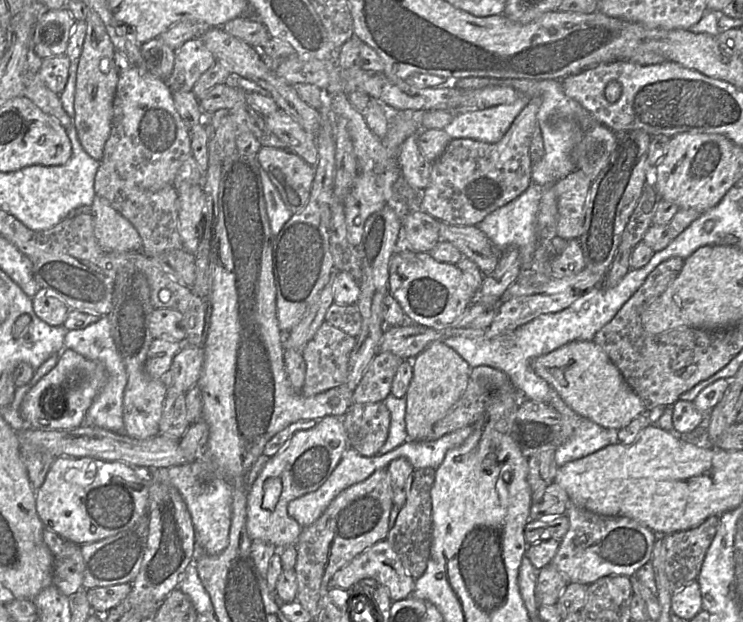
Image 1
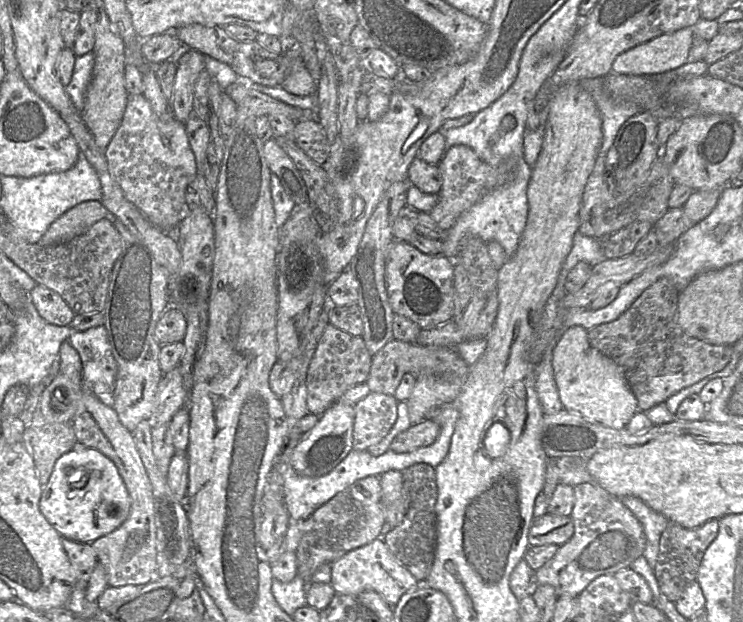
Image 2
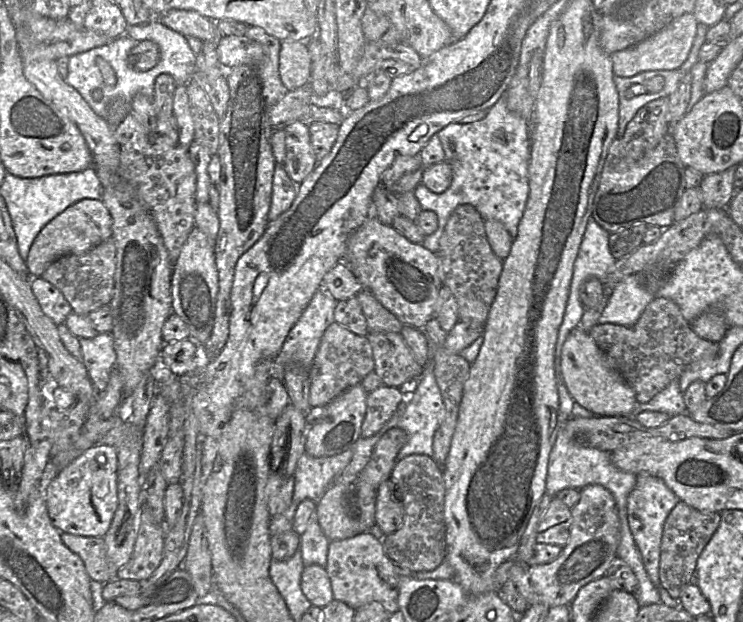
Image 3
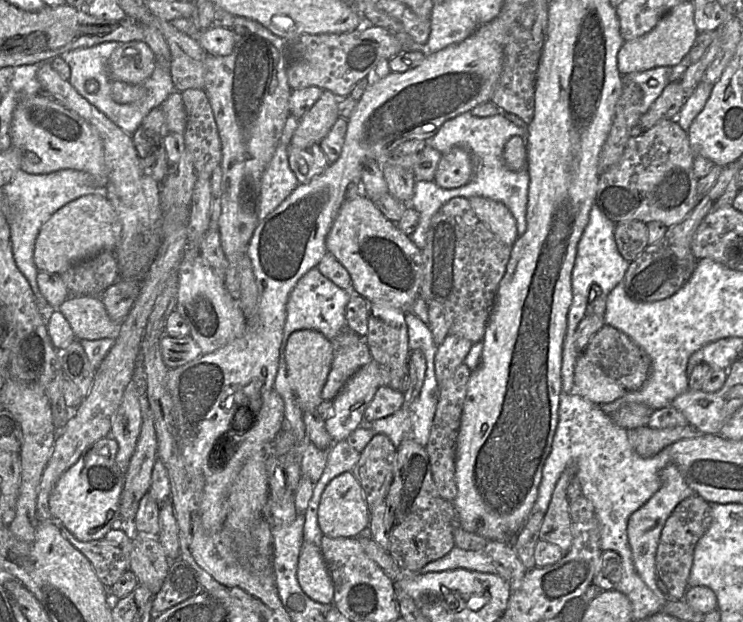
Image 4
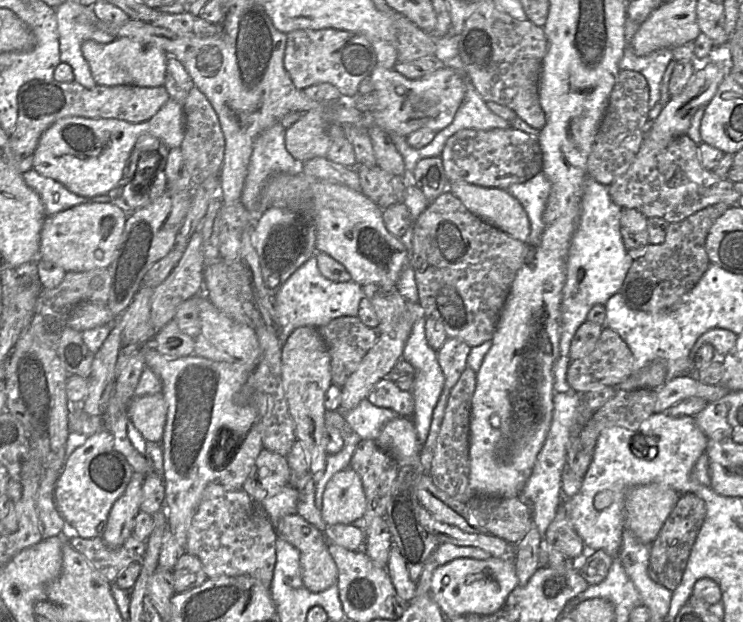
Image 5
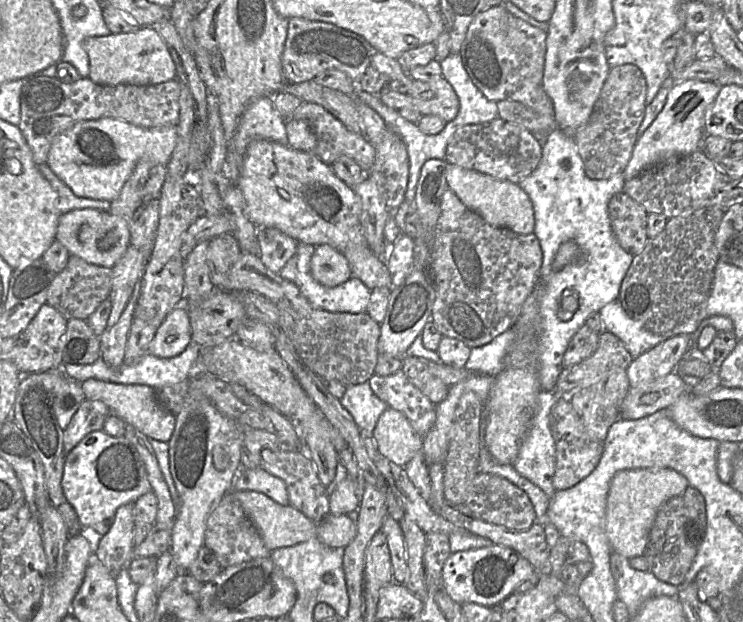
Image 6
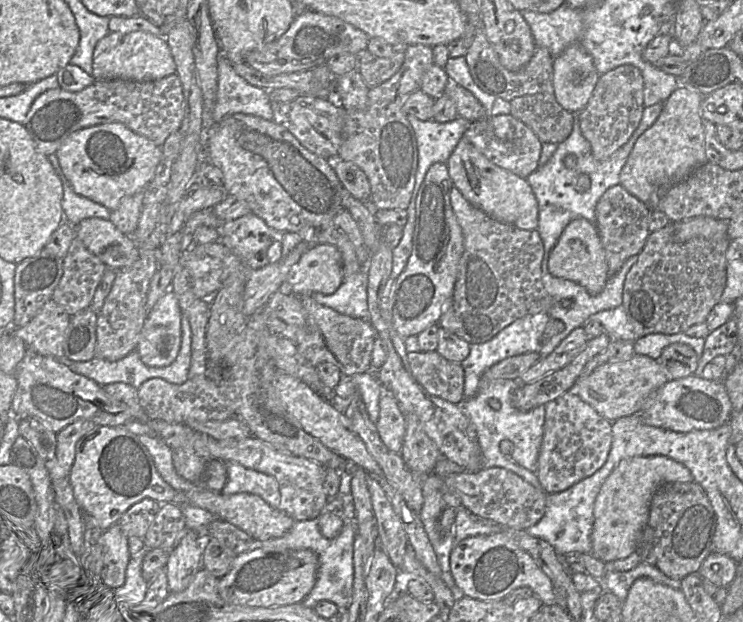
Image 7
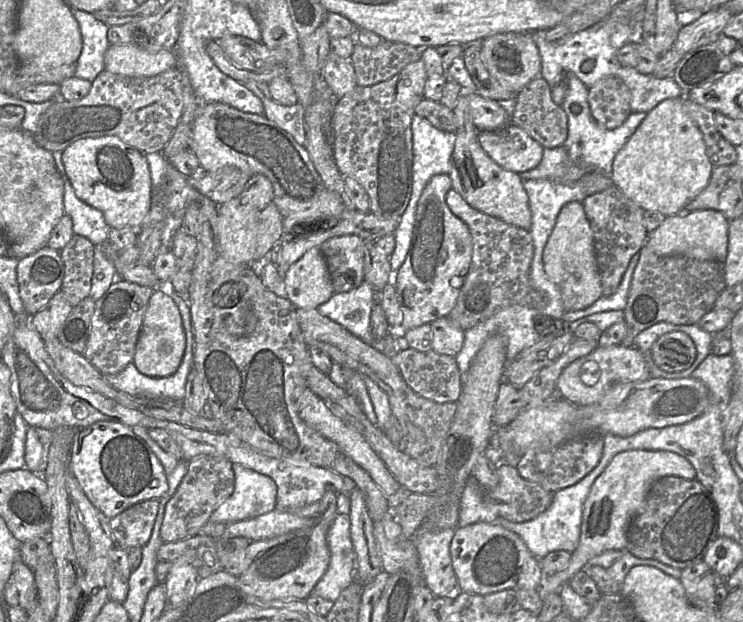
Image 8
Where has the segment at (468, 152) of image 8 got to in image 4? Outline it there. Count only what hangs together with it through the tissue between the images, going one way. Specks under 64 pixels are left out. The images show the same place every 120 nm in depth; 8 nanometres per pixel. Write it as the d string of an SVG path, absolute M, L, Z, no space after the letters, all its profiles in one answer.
M480 196L468 198L476 216L504 244L512 246L519 237L516 221L501 202Z

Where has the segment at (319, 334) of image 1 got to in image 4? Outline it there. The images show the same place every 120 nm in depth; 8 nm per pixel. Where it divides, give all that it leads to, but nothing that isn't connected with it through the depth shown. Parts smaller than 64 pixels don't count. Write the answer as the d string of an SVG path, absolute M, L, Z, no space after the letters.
M349 328L342 329L333 340L333 361L321 391L322 400L333 400L346 382L372 360L365 337Z

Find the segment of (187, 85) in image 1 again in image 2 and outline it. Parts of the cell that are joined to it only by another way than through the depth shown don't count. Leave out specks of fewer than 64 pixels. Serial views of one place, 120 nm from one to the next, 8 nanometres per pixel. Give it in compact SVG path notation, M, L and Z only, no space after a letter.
M191 48L176 63L171 109L174 117L184 125L193 110L195 80L204 69L205 55Z

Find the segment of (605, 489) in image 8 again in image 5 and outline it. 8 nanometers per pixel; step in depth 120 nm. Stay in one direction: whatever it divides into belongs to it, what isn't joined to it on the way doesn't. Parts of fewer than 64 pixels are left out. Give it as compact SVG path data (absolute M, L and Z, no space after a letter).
M656 483L631 488L626 497L624 527L639 541L651 545L679 498L676 490Z

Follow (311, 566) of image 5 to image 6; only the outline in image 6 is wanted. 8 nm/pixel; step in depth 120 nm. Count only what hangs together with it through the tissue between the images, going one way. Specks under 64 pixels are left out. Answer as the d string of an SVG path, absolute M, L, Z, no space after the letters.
M234 491L233 495L256 526L265 546L270 550L294 546L317 537L318 525L290 505L280 505L268 496L255 491Z

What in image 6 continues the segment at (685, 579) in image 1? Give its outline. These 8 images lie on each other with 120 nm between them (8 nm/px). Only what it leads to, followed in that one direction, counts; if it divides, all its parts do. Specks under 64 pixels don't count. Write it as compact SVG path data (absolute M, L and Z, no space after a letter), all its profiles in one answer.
M688 486L683 493L666 501L659 509L643 553L650 571L661 581L679 586L685 581L707 527L705 498Z

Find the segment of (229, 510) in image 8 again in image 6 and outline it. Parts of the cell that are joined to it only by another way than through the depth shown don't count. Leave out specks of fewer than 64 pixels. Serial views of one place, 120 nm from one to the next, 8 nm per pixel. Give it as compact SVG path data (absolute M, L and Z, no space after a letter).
M241 467L233 481L232 490L259 492L284 505L289 499L284 481L262 468Z

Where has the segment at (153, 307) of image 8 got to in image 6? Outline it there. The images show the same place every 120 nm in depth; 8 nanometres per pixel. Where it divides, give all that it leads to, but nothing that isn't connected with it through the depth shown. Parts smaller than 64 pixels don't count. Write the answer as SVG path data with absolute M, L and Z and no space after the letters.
M174 307L157 328L149 345L149 353L160 358L180 355L191 343L191 326L187 309Z

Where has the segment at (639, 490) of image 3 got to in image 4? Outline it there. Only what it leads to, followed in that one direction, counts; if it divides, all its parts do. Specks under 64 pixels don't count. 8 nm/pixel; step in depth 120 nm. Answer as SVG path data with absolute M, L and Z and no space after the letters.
M672 463L661 471L660 478L660 489L630 515L627 523L627 536L632 552L633 563L638 575L653 591L657 598L665 603L668 599L665 598L665 595L657 586L657 573L655 566L656 551L660 535L667 518L670 516L674 508L682 500L692 495L696 495L696 493L687 485L678 468Z

